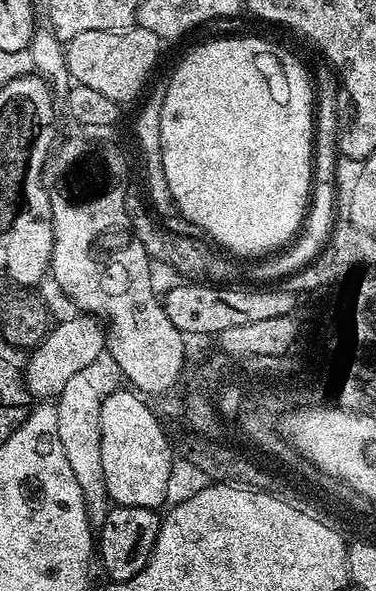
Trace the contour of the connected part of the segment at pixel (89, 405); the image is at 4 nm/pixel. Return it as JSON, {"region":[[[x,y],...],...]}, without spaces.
{"region":[[[89,371],[72,374],[72,378],[68,378],[67,384],[64,385],[64,390],[60,390],[56,397],[56,407],[60,446],[64,446],[64,455],[68,458],[68,466],[72,466],[72,474],[76,474],[76,482],[80,482],[80,494],[84,494],[86,513],[91,525],[100,526],[110,513],[112,501],[104,486],[104,458],[100,458],[100,410],[103,393],[98,392],[90,375]]]}

